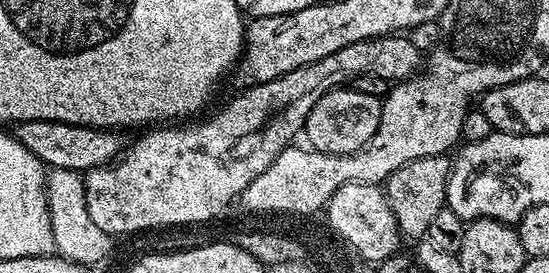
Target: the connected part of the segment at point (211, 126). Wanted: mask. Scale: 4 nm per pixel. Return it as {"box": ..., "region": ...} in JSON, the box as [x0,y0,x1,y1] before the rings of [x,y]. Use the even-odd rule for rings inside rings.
{"box":[84,34,422,237],"region":[[[403,34],[379,35],[376,39],[363,39],[354,45],[346,45],[342,49],[338,49],[338,53],[330,53],[330,57],[322,57],[322,61],[314,61],[310,65],[302,65],[298,69],[294,69],[290,73],[286,73],[277,79],[271,79],[265,83],[252,83],[241,93],[237,99],[232,99],[217,115],[209,117],[205,123],[200,123],[197,127],[176,127],[180,125],[170,125],[166,131],[164,129],[152,129],[149,135],[144,135],[136,144],[129,146],[115,161],[106,167],[96,167],[93,171],[84,175],[84,192],[86,193],[86,209],[90,213],[90,221],[94,221],[94,225],[98,225],[98,229],[102,229],[107,235],[119,237],[119,235],[132,235],[135,231],[148,231],[151,227],[180,227],[183,223],[208,223],[215,215],[220,215],[233,202],[239,200],[241,193],[250,185],[250,181],[254,181],[254,177],[258,177],[262,173],[266,173],[266,169],[272,162],[283,153],[286,148],[293,142],[292,139],[304,127],[304,122],[308,119],[308,114],[312,110],[317,110],[320,98],[323,95],[329,95],[331,91],[343,88],[345,85],[351,84],[358,77],[363,75],[373,75],[382,81],[403,81],[412,78],[422,67],[422,52],[417,49],[411,41]]]}

